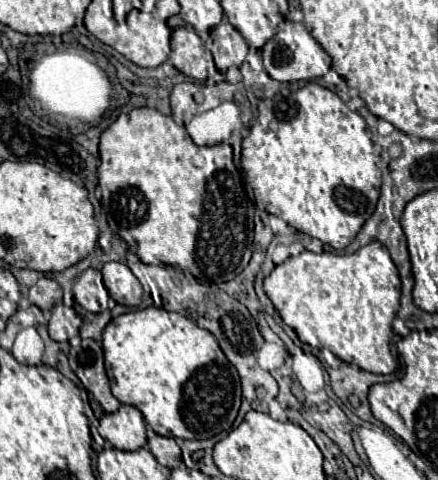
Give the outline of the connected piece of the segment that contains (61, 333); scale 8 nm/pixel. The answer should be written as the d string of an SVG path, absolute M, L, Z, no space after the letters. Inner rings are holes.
M58 304L51 310L47 325L49 336L57 342L69 341L79 334L82 323L82 318L72 307Z

